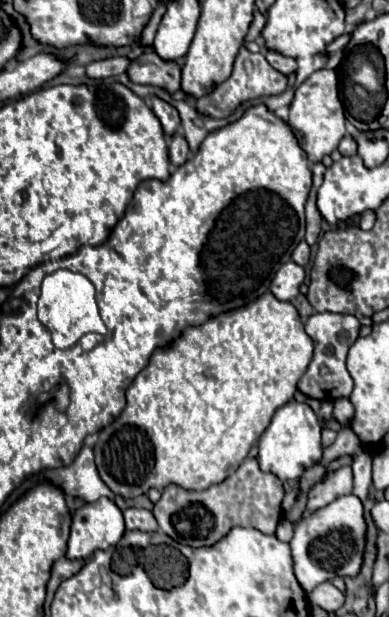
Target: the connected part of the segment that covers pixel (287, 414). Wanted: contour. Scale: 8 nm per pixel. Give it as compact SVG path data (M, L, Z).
M290 400L282 408L276 410L270 426L264 430L264 434L258 440L258 462L262 472L270 472L278 476L280 480L290 480L290 478L300 478L300 474L308 468L314 466L316 462L322 460L322 442L320 442L320 432L322 424L318 416L312 412L308 404Z

